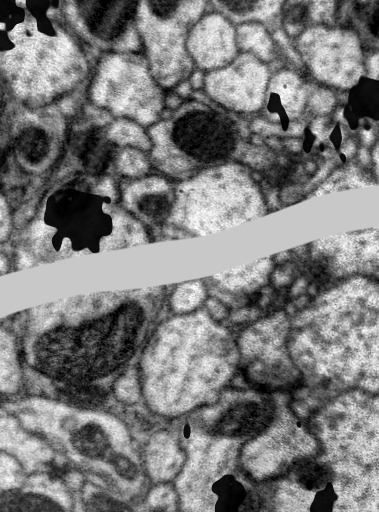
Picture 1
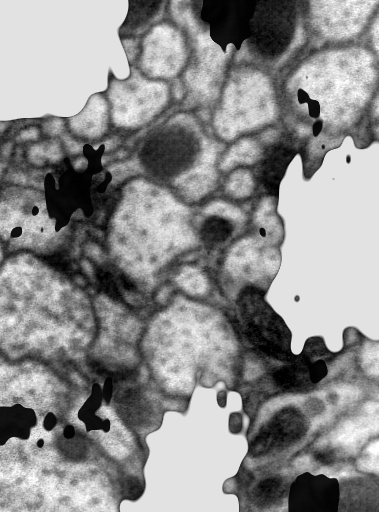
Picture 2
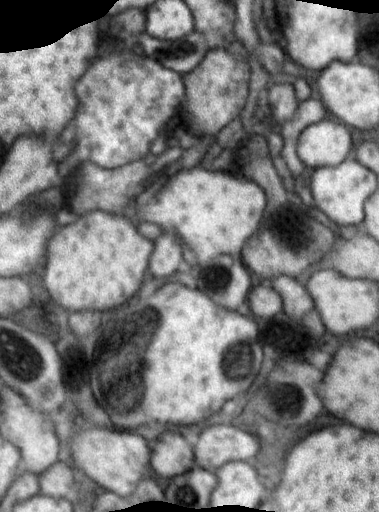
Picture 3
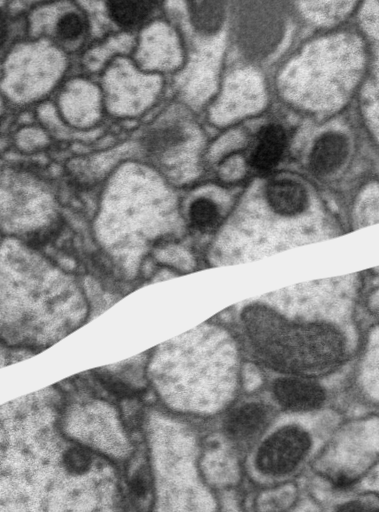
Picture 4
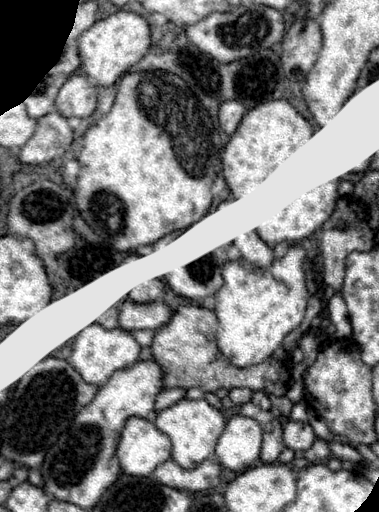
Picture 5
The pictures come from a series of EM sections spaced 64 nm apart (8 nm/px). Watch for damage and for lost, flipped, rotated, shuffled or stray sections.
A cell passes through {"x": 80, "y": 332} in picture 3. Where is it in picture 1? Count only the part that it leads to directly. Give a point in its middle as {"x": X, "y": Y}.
{"x": 126, "y": 387}

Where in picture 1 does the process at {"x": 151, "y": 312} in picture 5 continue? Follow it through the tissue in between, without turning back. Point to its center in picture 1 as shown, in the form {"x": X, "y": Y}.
{"x": 123, "y": 133}

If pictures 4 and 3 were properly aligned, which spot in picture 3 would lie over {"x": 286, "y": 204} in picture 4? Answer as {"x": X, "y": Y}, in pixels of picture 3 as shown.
{"x": 229, "y": 358}

